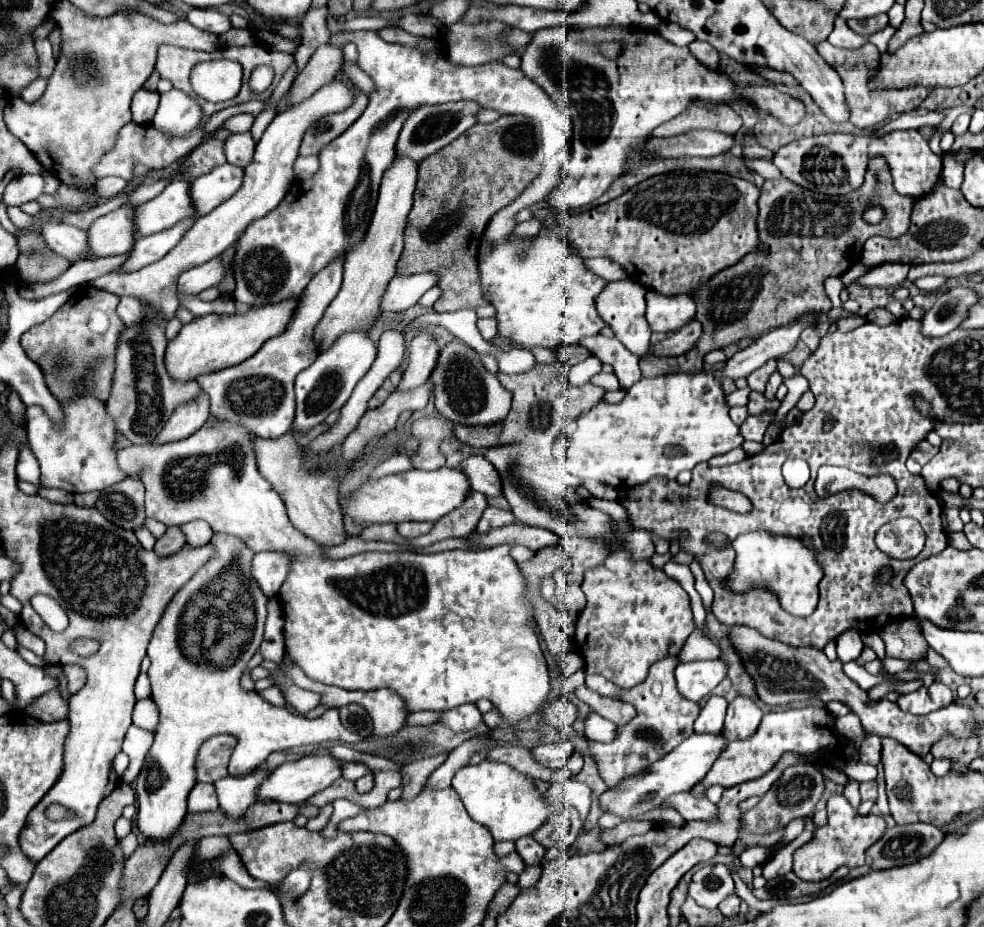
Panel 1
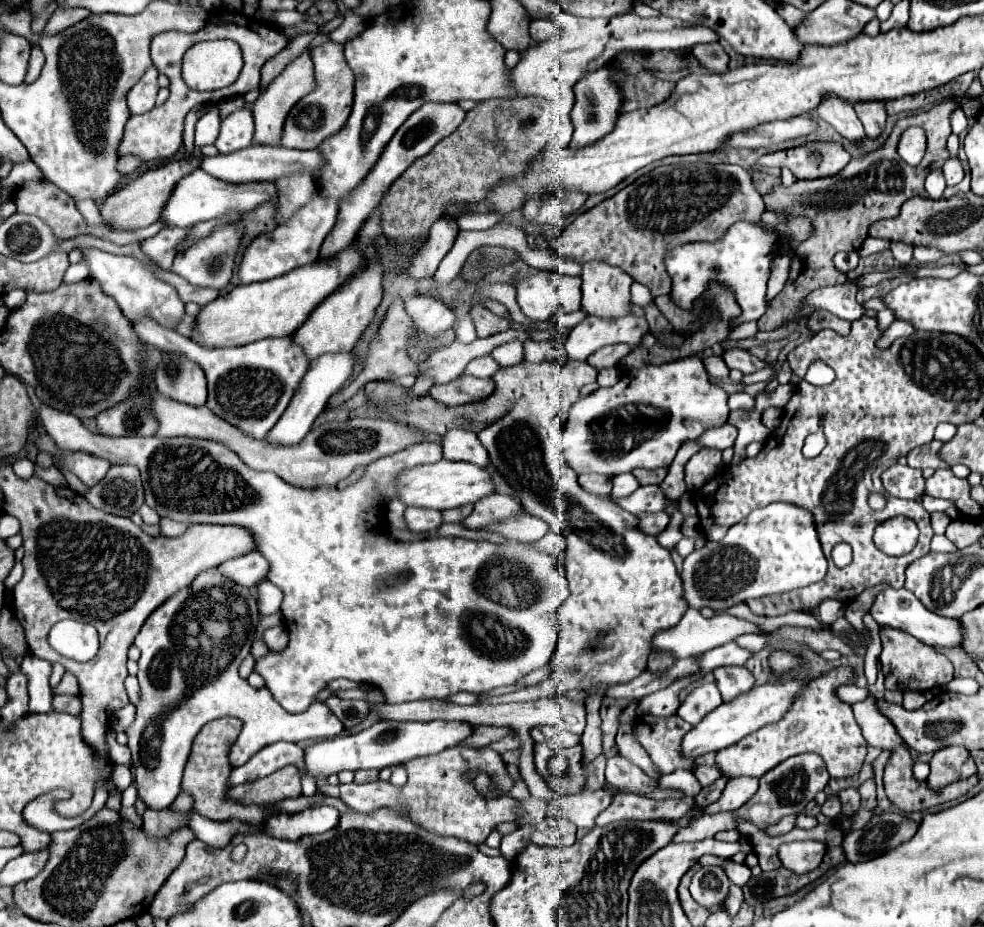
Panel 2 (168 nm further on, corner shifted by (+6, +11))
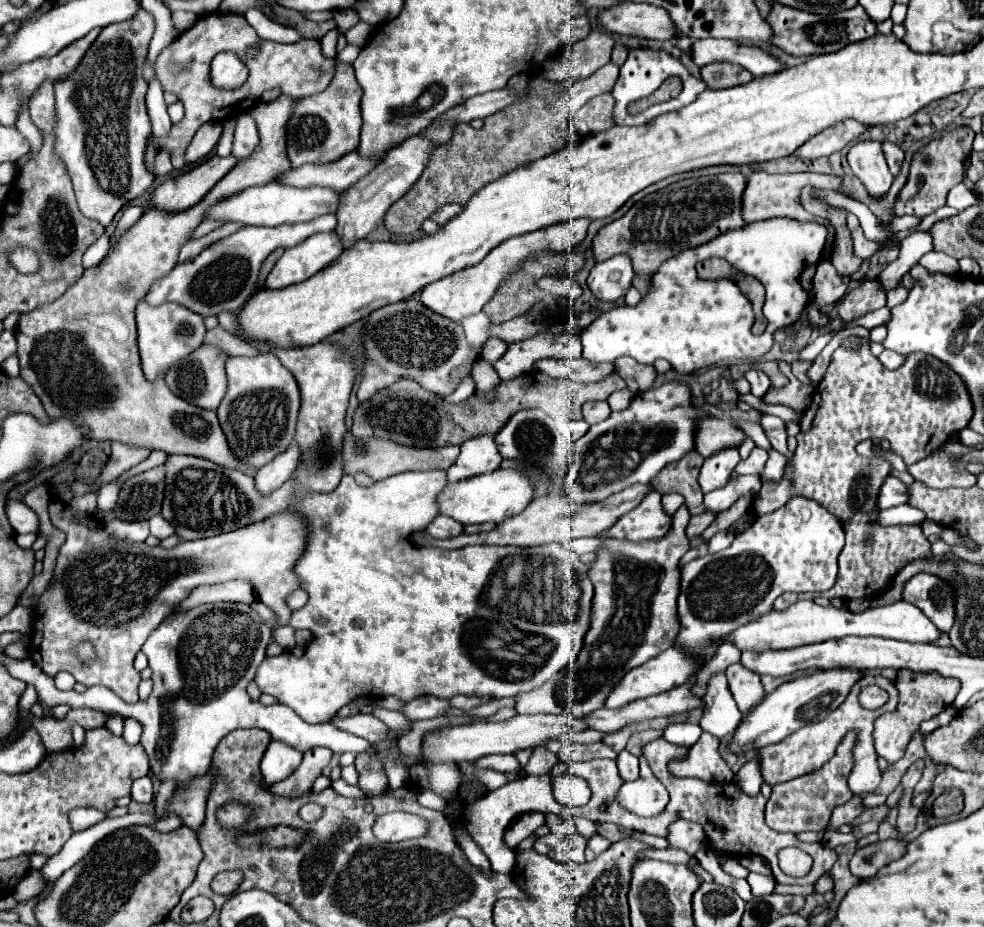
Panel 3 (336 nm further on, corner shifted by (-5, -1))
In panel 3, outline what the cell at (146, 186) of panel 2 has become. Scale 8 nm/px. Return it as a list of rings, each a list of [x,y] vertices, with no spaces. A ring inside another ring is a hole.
[[[212,156],[192,168],[190,172],[184,172],[176,176],[174,180],[162,182],[152,196],[152,204],[160,210],[168,212],[180,212],[186,208],[192,208],[198,204],[218,180],[222,180],[232,168],[236,166],[236,158],[226,156]]]

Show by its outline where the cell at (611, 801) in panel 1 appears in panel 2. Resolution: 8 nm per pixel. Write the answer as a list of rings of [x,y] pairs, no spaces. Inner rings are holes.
[[[785,682],[785,684],[763,684],[763,686],[755,686],[751,692],[735,698],[733,702],[721,704],[717,710],[709,712],[697,726],[693,726],[689,730],[689,734],[685,734],[683,742],[681,742],[681,754],[689,756],[689,758],[699,758],[703,754],[709,752],[719,752],[735,742],[739,742],[739,738],[751,734],[753,730],[759,730],[761,726],[769,724],[769,722],[777,722],[789,708],[793,696],[805,686],[805,682]]]

